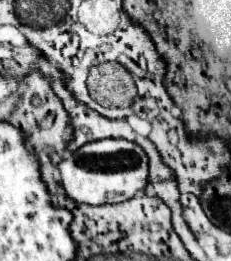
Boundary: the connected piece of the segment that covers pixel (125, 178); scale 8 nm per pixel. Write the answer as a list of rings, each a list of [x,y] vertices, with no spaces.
[[[124,138],[84,144],[72,156],[64,158],[58,170],[66,194],[82,204],[118,204],[134,198],[148,186],[148,156],[136,142]]]

